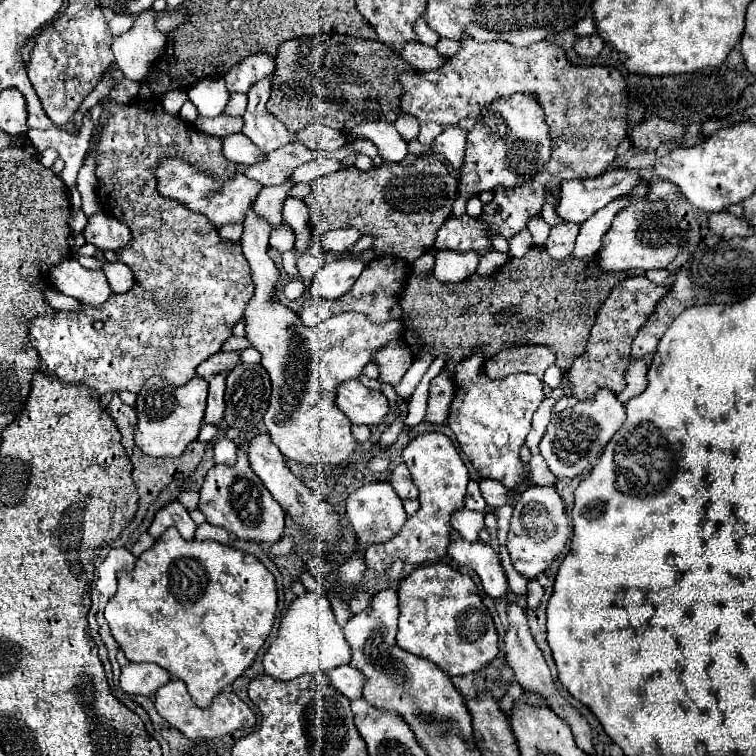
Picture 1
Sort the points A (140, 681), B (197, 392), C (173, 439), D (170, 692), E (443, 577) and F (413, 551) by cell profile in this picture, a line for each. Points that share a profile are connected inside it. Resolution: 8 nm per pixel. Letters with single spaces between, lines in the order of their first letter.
A
B C
D
E
F

